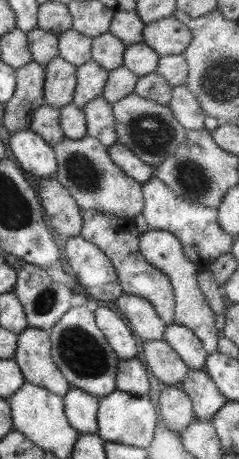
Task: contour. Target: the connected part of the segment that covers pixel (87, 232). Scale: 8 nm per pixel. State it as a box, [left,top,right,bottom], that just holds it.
[81,210,176,325]

